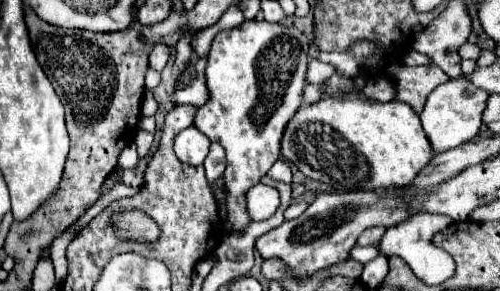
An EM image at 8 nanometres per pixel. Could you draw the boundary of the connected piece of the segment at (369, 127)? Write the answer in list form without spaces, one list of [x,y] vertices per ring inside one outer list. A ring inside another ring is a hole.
[[[328,96],[316,104],[302,106],[292,122],[286,126],[282,138],[282,156],[294,162],[308,178],[330,184],[334,190],[356,192],[356,190],[378,190],[378,188],[402,188],[410,186],[418,172],[428,166],[434,158],[428,136],[422,130],[418,114],[402,102],[374,102],[366,96]],[[338,138],[344,146],[338,144]]]

